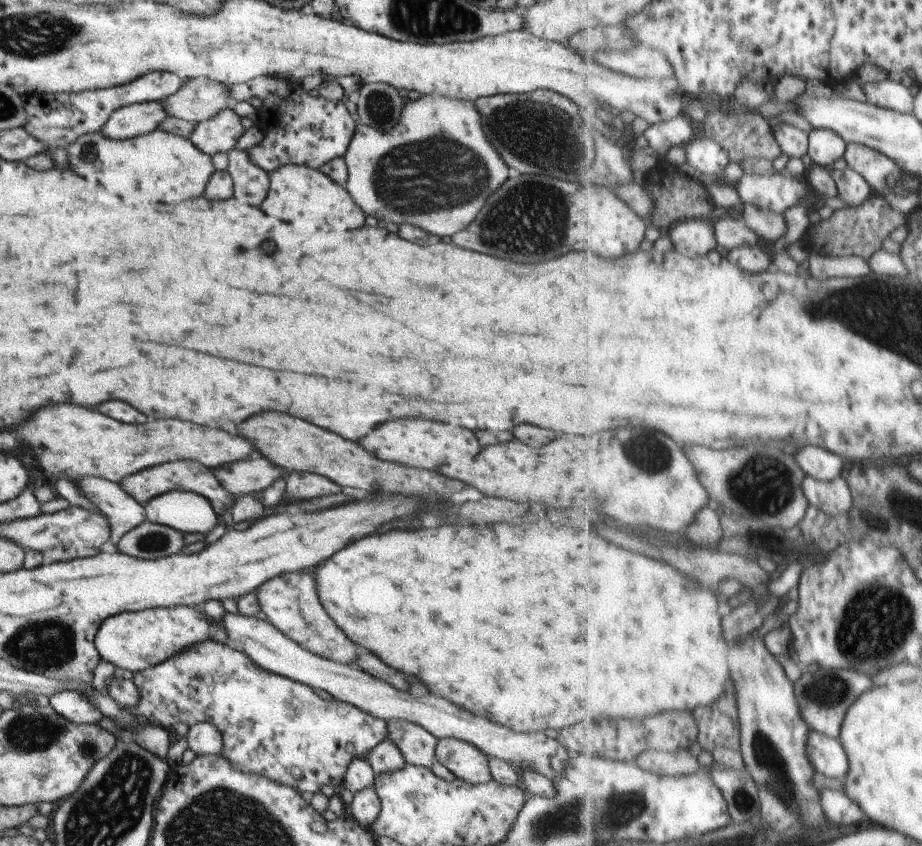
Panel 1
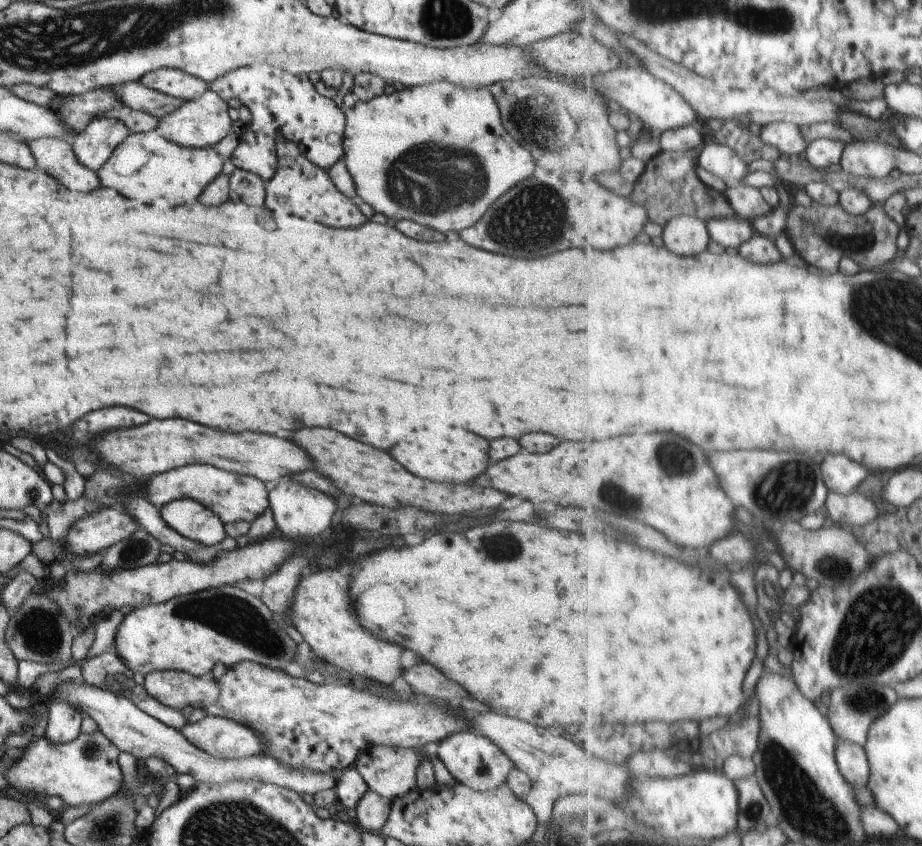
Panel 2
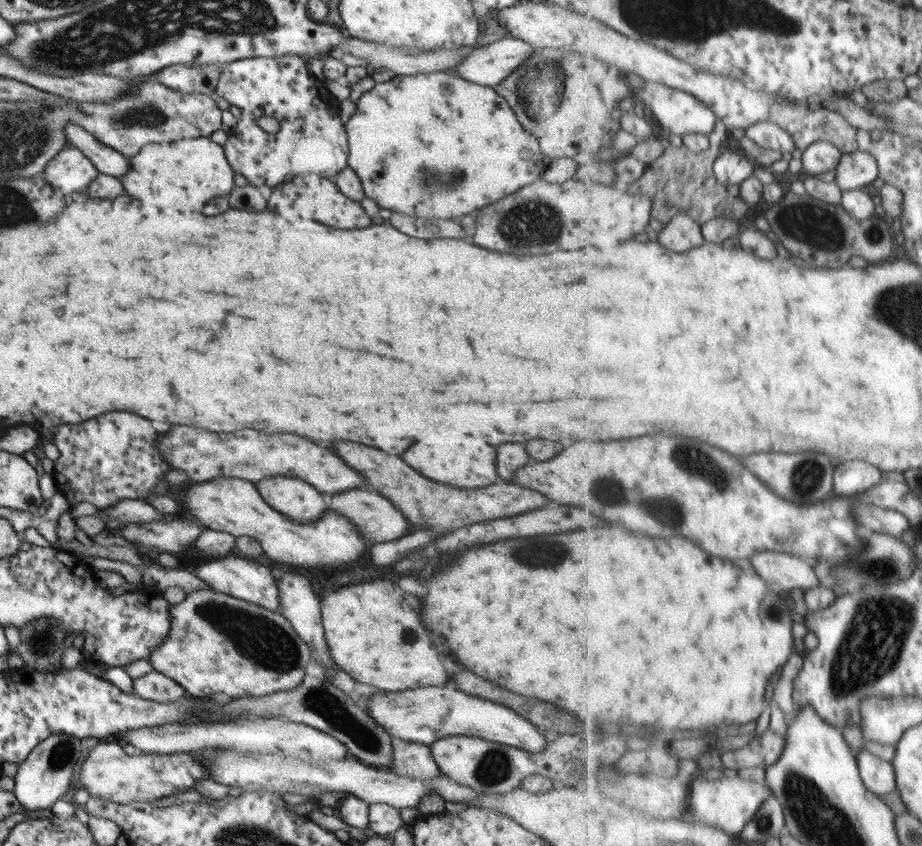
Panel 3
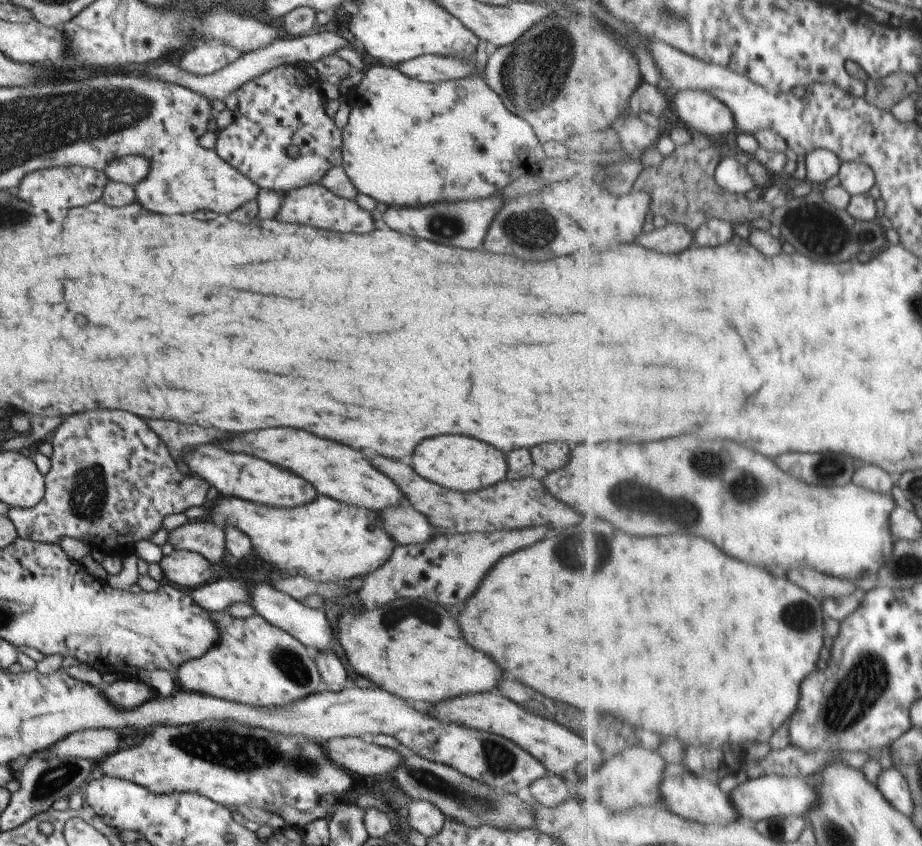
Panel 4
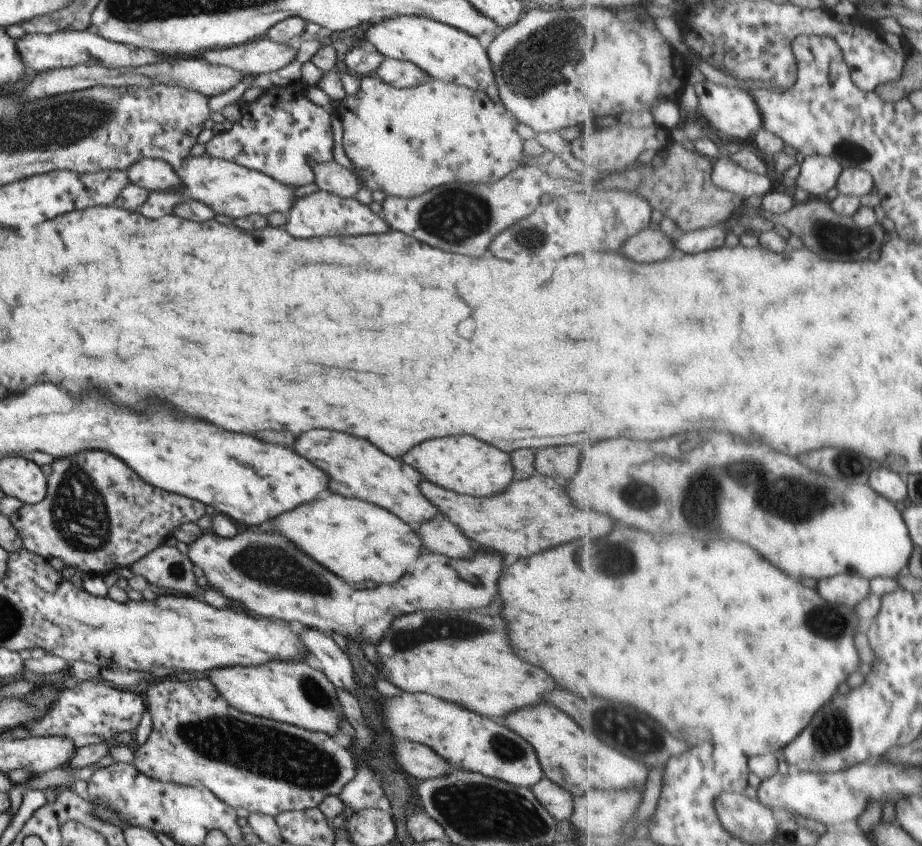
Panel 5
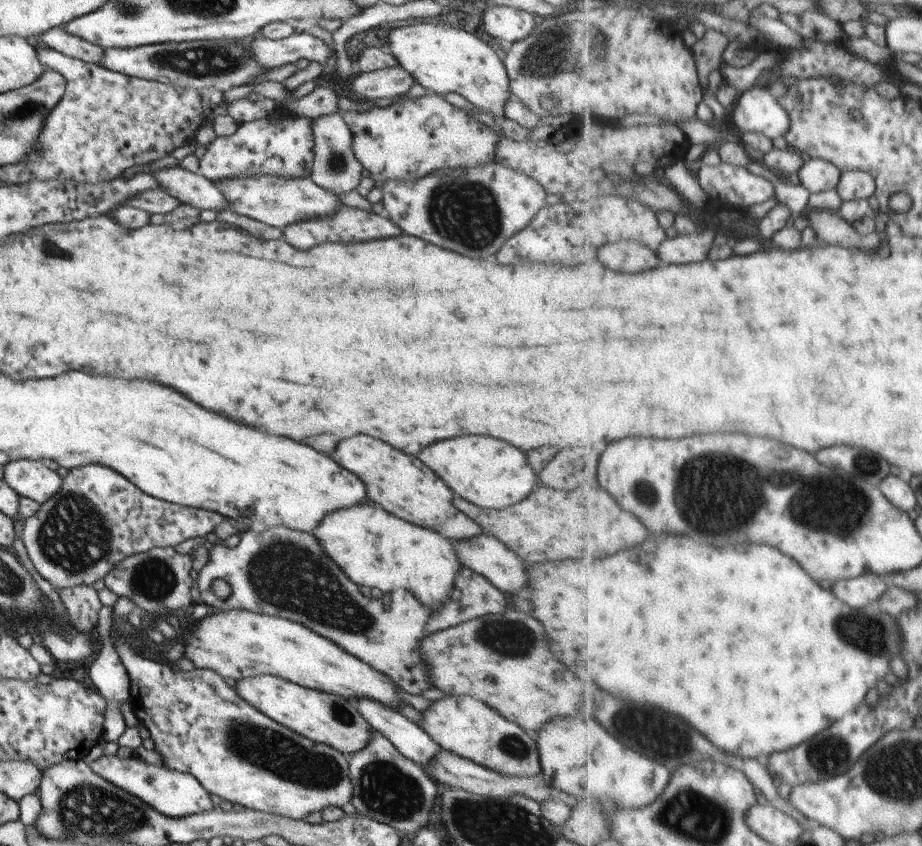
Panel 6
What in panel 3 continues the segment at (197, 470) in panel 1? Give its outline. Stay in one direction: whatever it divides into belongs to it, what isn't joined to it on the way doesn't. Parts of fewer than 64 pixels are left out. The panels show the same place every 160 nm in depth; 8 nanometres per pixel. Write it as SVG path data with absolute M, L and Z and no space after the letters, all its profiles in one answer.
M219 477L199 484L190 483L188 487L185 487L183 492L184 512L195 519L202 528L225 531L233 536L255 538L263 546L265 554L279 564L291 568L335 568L357 560L363 552L365 542L343 516L329 512L319 522L305 526L293 524L279 512L269 508L261 500L253 483L248 480Z

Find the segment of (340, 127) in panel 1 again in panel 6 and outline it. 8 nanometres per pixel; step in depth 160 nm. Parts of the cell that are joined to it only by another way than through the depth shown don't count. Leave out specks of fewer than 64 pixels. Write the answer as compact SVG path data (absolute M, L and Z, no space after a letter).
M275 108L266 117L239 123L231 136L216 136L204 148L205 152L198 160L199 174L214 183L235 175L303 178L308 176L312 167L314 140L308 118Z

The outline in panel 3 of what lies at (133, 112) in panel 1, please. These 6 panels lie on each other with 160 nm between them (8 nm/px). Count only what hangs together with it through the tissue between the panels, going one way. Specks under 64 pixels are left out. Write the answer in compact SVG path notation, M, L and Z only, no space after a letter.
M67 145L49 160L43 172L57 194L79 194L98 170L78 148Z

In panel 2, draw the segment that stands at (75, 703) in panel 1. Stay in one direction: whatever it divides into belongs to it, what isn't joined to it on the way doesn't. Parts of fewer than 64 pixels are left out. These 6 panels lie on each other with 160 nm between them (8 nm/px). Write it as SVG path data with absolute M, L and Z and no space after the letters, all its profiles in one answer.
M59 699L48 701L47 707L48 718L43 735L52 745L72 741L79 734L79 724L85 718L84 714Z

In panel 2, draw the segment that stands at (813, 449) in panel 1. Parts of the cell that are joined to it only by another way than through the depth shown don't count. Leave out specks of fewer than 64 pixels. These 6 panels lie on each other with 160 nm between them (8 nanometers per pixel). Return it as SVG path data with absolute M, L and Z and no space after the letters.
M831 454L824 456L819 468L823 470L823 478L829 491L849 494L859 490L859 486L867 480L869 470L847 456Z

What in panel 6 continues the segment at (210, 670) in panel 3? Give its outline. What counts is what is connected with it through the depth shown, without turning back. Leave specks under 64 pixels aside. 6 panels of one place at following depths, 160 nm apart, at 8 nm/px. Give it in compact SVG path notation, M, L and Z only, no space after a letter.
M259 675L249 679L235 681L233 690L246 701L248 705L255 707L261 714L267 716L267 718L278 722L285 728L295 731L297 734L313 742L330 746L346 756L357 752L360 748L365 746L365 743L370 742L370 730L373 728L371 728L367 724L367 721L357 712L355 705L342 696L305 688L289 682L288 680L283 680L271 675Z

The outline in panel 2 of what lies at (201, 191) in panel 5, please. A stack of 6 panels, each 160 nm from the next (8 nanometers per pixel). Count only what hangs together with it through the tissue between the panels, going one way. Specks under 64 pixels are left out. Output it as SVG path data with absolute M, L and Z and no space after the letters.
M129 133L109 155L109 158L95 171L101 186L115 188L121 196L151 206L151 194L161 198L163 208L191 204L197 200L201 190L221 174L222 159L213 147L186 147L165 140L158 133Z

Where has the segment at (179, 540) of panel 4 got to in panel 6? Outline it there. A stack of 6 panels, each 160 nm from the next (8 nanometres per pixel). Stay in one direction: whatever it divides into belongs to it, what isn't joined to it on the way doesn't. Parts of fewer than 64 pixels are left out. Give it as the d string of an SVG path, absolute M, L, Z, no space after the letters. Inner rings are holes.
M243 528L237 544L232 548L224 546L222 542L215 542L212 548L207 550L207 560L197 574L198 591L200 599L209 611L249 611L259 614L278 616L315 632L319 636L330 640L347 654L369 666L373 666L379 672L385 672L403 692L418 695L422 690L432 688L427 684L423 674L423 664L417 654L417 642L435 630L447 628L447 626L459 626L463 621L479 619L487 614L499 614L505 606L505 596L500 590L493 588L486 578L473 572L466 566L459 567L453 575L449 594L437 600L436 614L431 614L428 606L423 606L419 598L415 598L409 591L394 590L389 594L383 594L381 598L365 598L353 582L345 578L345 574L327 558L327 554L319 548L315 538L311 538L305 532L297 532L291 528L267 528L267 530L249 530ZM213 578L227 580L231 586L231 595L226 600L219 600L211 593L209 584Z

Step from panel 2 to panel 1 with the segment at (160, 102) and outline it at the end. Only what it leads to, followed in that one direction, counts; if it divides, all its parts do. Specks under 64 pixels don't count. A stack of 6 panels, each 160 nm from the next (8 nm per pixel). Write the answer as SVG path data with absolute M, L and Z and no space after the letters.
M196 78L182 82L173 94L163 98L162 105L168 116L202 123L230 108L232 103L227 86L211 79Z

